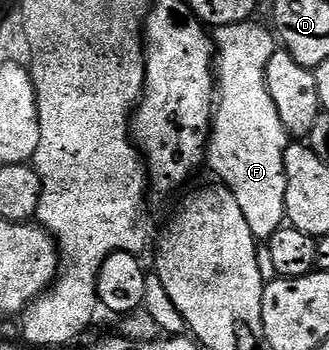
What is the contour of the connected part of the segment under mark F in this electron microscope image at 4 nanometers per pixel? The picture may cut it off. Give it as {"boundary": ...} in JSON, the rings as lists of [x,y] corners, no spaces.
{"boundary":[[[250,21],[212,28],[217,93],[213,125],[209,133],[207,167],[210,167],[221,178],[218,180],[228,187],[231,193],[235,193],[235,201],[239,201],[239,209],[243,209],[243,217],[247,217],[247,225],[251,225],[251,233],[255,238],[258,241],[268,241],[286,222],[285,149],[287,132],[283,121],[279,121],[279,113],[275,110],[275,101],[271,101],[271,93],[267,93],[267,77],[265,76],[267,61],[271,61],[273,54],[279,50],[279,43],[268,26],[265,28],[263,24],[257,22]]]}

